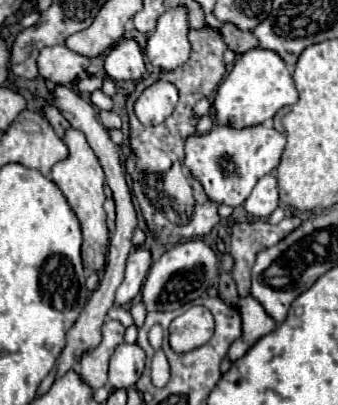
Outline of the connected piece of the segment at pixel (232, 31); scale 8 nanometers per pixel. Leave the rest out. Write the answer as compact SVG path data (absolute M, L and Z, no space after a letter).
M225 22L219 32L221 32L223 40L227 42L227 46L229 46L235 54L243 54L243 52L247 52L249 48L255 48L255 46L259 44L257 38L253 36L253 32L243 32L243 30L239 30L235 24L231 24L231 22Z

